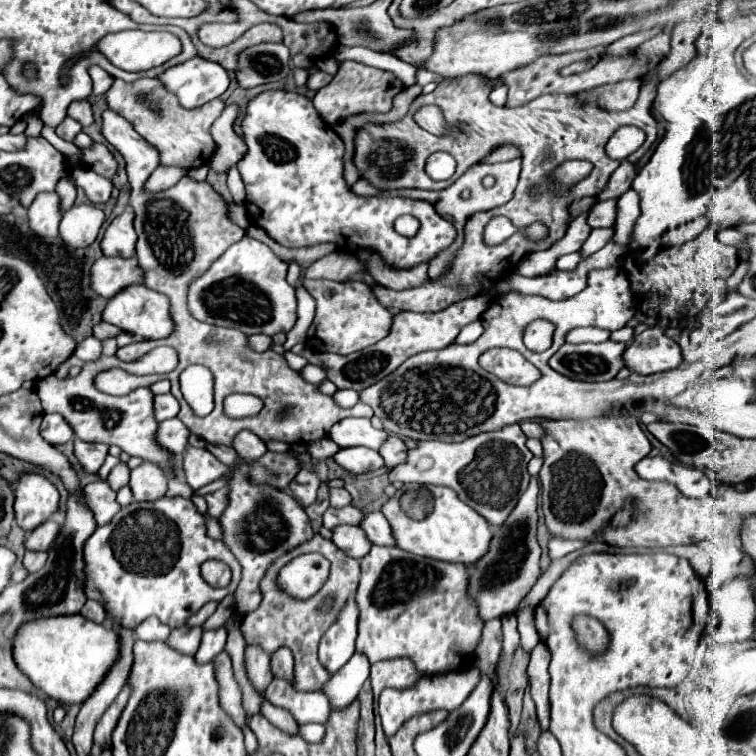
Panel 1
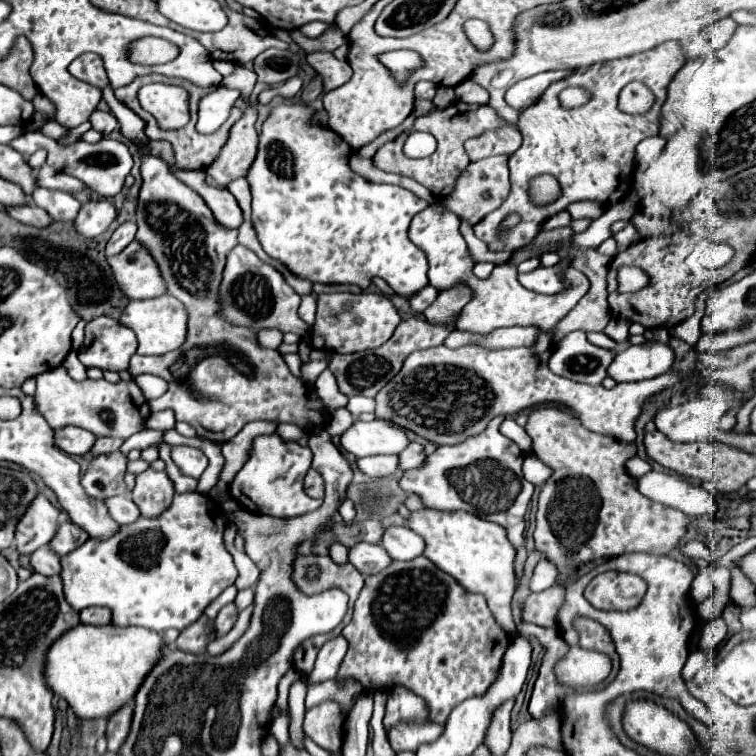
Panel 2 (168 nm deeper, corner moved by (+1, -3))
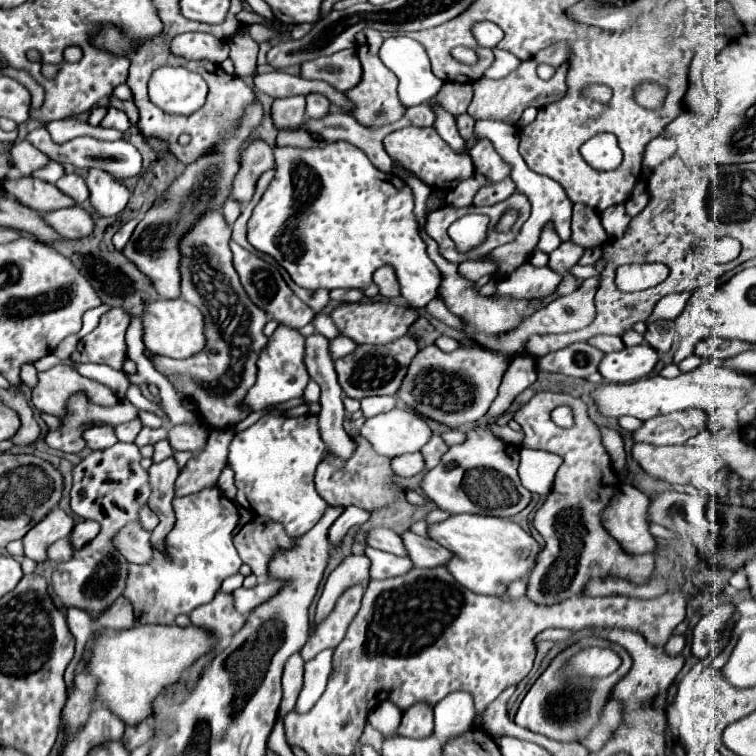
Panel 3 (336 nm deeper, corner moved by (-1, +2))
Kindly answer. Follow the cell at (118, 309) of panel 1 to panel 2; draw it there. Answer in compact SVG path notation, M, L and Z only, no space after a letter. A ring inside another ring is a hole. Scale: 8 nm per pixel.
M171 295L145 301L131 301L119 321L123 321L123 325L135 331L139 339L139 355L165 355L169 351L179 349L187 339L187 309L181 301Z

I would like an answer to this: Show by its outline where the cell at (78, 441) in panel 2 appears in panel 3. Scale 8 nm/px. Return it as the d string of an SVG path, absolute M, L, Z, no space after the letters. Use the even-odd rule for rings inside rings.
M103 426L103 428L89 428L83 432L83 440L87 444L87 448L97 450L97 448L109 448L117 442L115 432L111 426Z

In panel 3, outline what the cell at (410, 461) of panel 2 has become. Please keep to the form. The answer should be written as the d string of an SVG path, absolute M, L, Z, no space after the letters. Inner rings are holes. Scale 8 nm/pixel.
M431 436L431 440L425 444L425 448L421 448L421 456L425 460L427 470L435 468L441 460L441 456L447 452L447 444L441 440L441 436Z

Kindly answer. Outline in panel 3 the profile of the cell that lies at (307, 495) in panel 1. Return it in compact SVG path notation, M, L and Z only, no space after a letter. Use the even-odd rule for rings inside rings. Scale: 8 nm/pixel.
M357 436L357 450L353 454L353 458L349 460L341 460L335 456L329 456L325 460L321 460L321 464L317 466L315 472L315 488L319 492L319 496L327 502L327 504L341 504L341 506L359 506L365 510L375 510L381 506L387 506L389 502L393 502L397 498L397 490L391 488L391 468L389 468L389 458L379 456L373 452L373 448L369 448L369 442L363 440L361 436Z

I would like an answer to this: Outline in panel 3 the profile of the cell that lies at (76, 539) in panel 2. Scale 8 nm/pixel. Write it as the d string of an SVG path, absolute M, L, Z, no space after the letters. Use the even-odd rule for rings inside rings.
M81 520L75 524L73 532L69 534L69 540L75 550L83 548L87 542L91 542L99 534L99 524L93 520Z

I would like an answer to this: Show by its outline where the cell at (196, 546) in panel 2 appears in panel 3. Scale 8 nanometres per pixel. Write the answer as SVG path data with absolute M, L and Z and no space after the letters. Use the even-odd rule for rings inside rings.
M219 488L175 498L173 508L177 522L165 538L165 550L153 548L149 564L129 564L123 596L133 604L137 624L173 624L179 614L191 614L213 600L221 582L243 564L231 536L239 524L239 510Z

